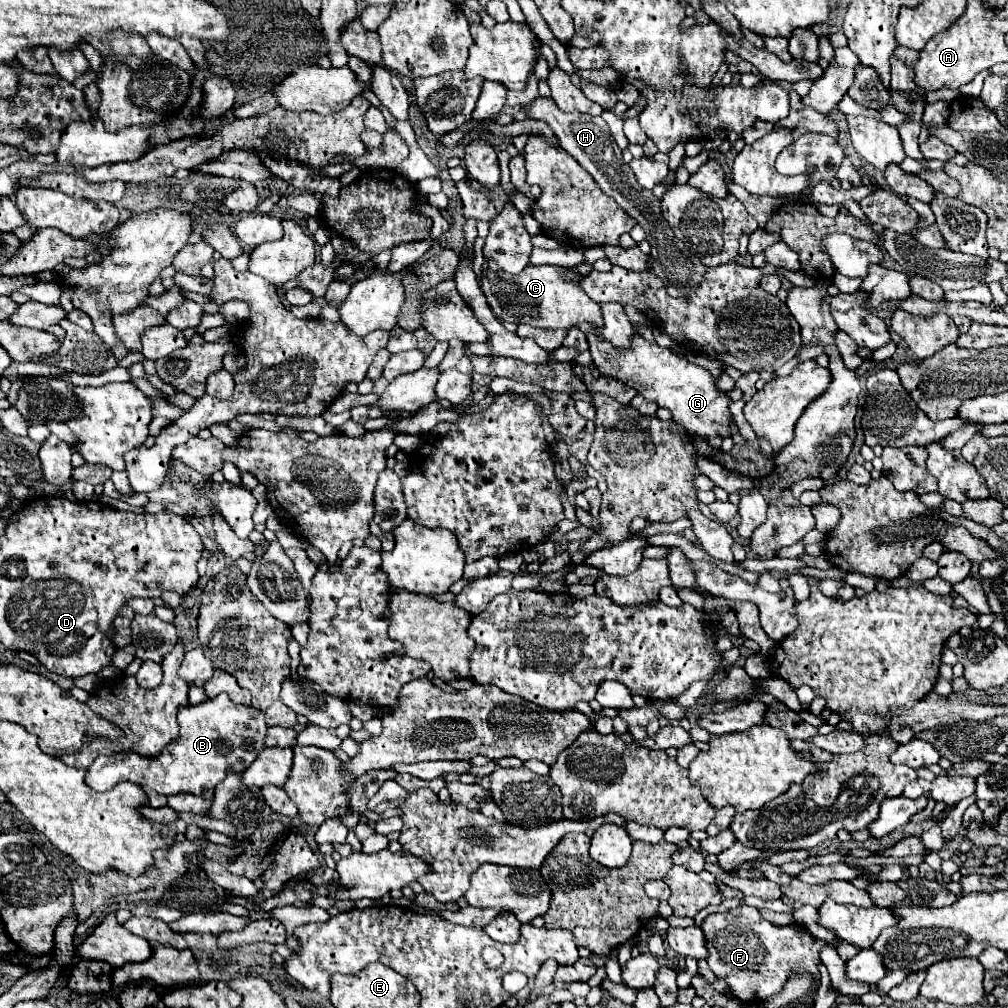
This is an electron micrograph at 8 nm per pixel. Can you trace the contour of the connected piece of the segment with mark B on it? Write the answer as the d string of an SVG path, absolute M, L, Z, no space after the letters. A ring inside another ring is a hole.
M221 693L201 705L187 705L179 711L179 739L171 741L155 758L146 758L133 751L97 757L87 769L85 783L93 791L109 791L121 781L149 787L161 795L191 793L203 799L213 799L213 787L231 771L241 773L263 747L265 715L253 707L237 705L229 695Z

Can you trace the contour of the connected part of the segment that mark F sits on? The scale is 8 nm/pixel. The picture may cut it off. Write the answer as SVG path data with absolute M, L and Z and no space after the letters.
M735 907L727 913L709 915L703 921L703 933L707 933L707 963L715 977L721 977L731 987L731 993L741 1003L759 1003L769 995L781 991L789 971L817 971L819 949L827 945L805 931L803 925L791 923L777 927L765 921L755 907Z

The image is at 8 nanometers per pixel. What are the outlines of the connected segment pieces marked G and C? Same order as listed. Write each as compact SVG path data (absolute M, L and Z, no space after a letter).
M589 331L587 333L589 341L589 353L593 357L593 363L601 373L623 381L623 383L635 383L637 387L643 389L643 397L649 401L655 401L659 407L665 407L671 411L673 421L683 425L685 429L703 435L707 439L721 435L729 437L729 403L731 399L717 391L713 375L691 363L687 357L675 355L669 349L661 349L655 341L647 341L641 335L631 335L629 347L617 349L611 345L611 341L603 339L599 333Z
M527 265L517 275L483 269L479 277L491 311L507 323L525 323L539 329L569 329L577 321L587 321L601 327L599 303L589 299L589 295L577 287L581 275L575 271L565 271L555 265Z

